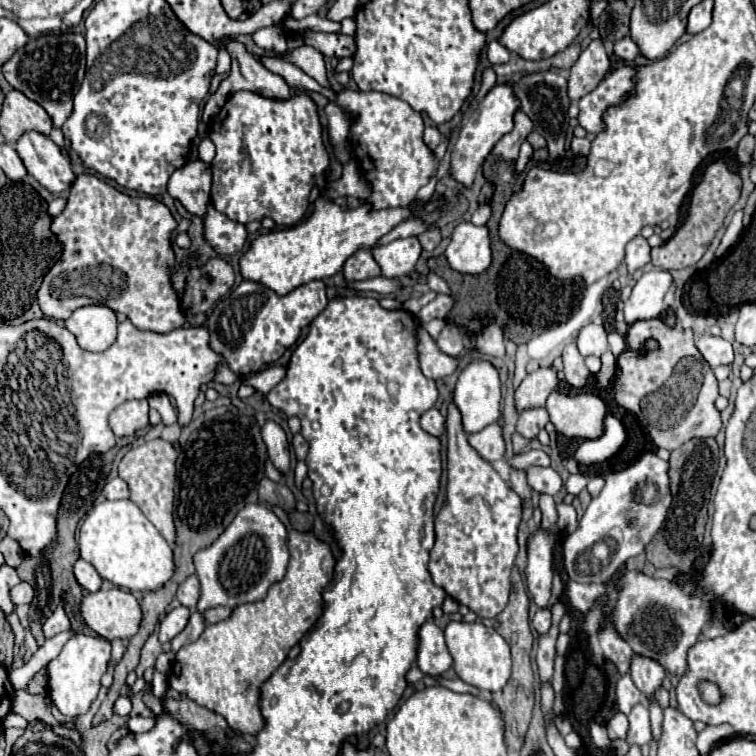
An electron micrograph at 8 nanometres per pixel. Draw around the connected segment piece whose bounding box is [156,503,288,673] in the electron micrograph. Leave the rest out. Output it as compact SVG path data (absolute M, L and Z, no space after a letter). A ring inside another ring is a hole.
M250 503L242 511L238 511L234 521L226 527L226 531L210 547L206 547L194 555L196 575L202 583L204 595L200 595L200 601L198 601L196 609L192 611L190 621L184 627L184 631L178 633L170 641L168 651L158 655L156 669L160 673L170 671L170 665L172 665L178 649L196 641L202 635L202 631L206 629L206 619L202 617L202 613L206 609L226 605L226 603L228 603L228 607L238 607L244 603L262 601L262 597L266 597L266 591L270 589L270 585L282 581L282 577L286 575L286 567L288 567L286 537L288 537L286 527L270 511L270 507L266 507L262 503Z

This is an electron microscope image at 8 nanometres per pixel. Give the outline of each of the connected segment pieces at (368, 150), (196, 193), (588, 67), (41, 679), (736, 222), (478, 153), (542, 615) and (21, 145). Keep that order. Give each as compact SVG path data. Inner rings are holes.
M338 89L336 101L346 111L358 113L358 121L350 125L350 137L356 151L356 159L364 179L372 185L372 195L368 201L374 209L406 207L414 201L420 187L436 173L438 161L432 151L422 141L424 121L418 111L414 111L404 101L386 93L362 93L350 89Z
M196 159L170 175L168 193L178 199L188 213L204 219L210 203L210 185L210 165Z
M594 39L578 57L568 77L570 99L580 99L590 93L610 71L610 57L600 39Z
M46 667L32 679L32 683L28 685L28 691L32 693L32 695L38 695L38 693L46 693L48 689L46 689Z
M736 211L736 213L732 215L732 221L730 221L730 225L726 227L726 233L724 233L724 237L722 237L722 243L720 243L718 249L716 249L716 257L726 255L726 251L738 241L738 235L742 233L742 215L744 215L744 211Z
M496 83L488 95L480 101L476 111L468 117L468 121L460 129L460 137L452 149L452 175L466 187L472 185L476 169L484 163L486 155L492 151L492 147L506 135L510 129L514 129L514 113L520 111L518 97L514 97L514 89L510 89L512 83Z
M538 609L534 619L532 619L532 625L534 629L538 631L538 635L546 635L550 625L552 625L552 617L550 617L550 611L548 609Z
M30 131L14 143L14 149L28 173L50 193L62 193L74 183L76 175L68 159L50 137Z

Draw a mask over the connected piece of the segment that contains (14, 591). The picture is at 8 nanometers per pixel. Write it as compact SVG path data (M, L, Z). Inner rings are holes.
M22 581L22 583L18 583L16 587L10 589L10 597L12 597L12 603L14 603L14 605L32 603L32 599L34 599L34 589L32 589L30 583Z

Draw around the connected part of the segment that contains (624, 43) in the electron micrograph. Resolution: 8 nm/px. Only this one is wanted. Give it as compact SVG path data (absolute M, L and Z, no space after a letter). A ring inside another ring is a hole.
M624 37L624 39L616 41L614 53L616 53L624 63L630 63L630 61L634 61L634 59L640 55L640 49L638 49L638 43L632 41L632 37Z

